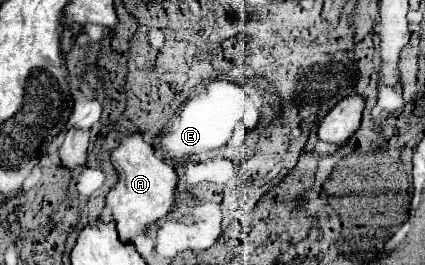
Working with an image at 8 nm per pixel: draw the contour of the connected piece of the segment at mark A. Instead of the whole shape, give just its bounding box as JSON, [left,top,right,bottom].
[106,131,178,241]

